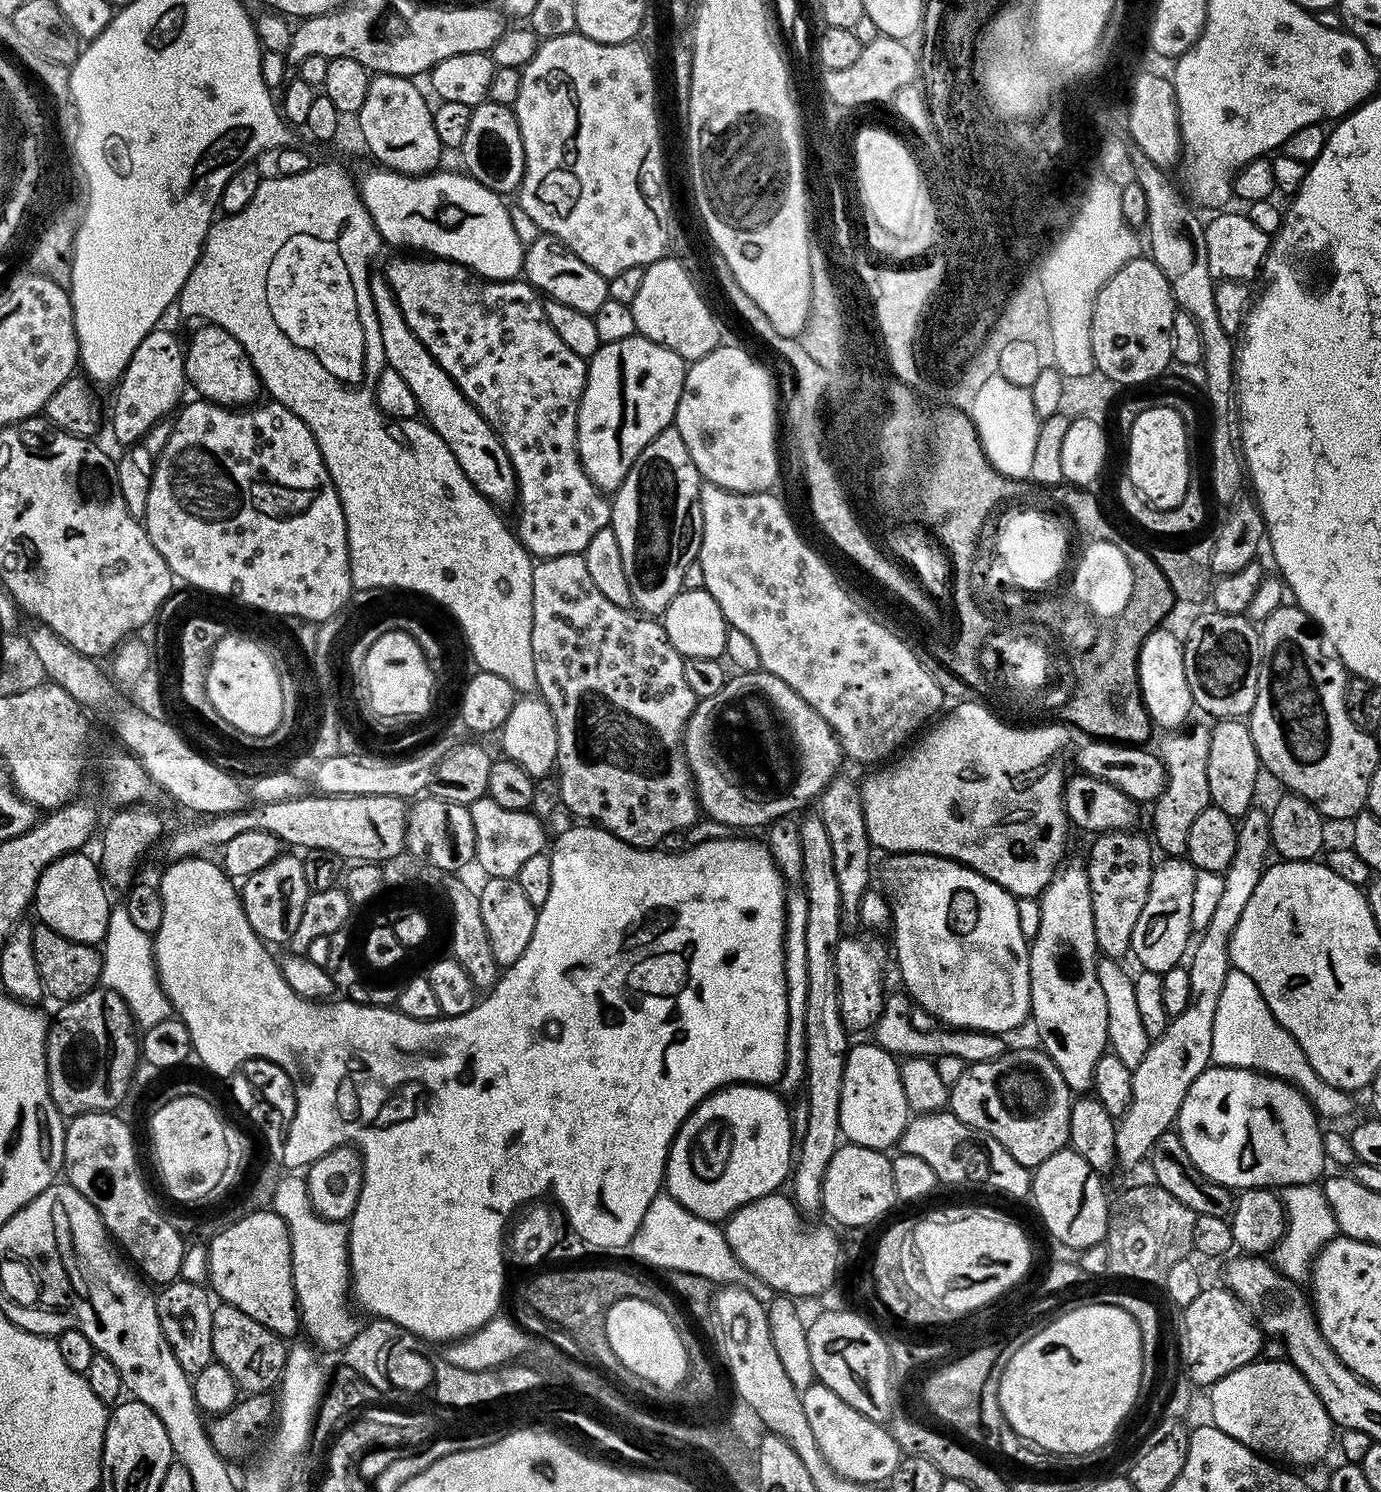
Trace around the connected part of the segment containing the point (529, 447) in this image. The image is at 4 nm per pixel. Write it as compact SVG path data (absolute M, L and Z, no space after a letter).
M396 254L382 273L406 318L406 326L418 334L418 342L430 350L434 362L450 374L460 393L496 431L516 472L516 524L514 531L529 556L549 560L555 556L579 556L590 538L612 522L609 497L594 486L580 461L576 445L578 406L588 380L585 357L574 354L546 318L544 300L527 280L485 280L471 268L453 260L425 258L420 254Z

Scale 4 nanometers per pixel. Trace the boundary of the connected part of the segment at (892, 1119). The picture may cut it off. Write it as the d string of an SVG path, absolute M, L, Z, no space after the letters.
M868 1042L868 1044L853 1043L849 1047L846 1066L842 1074L842 1094L838 1106L838 1118L840 1119L840 1135L849 1144L881 1150L888 1150L891 1144L892 1147L899 1145L900 1136L910 1119L910 1111L906 1102L905 1091L902 1088L900 1064L897 1057L893 1056L891 1052L879 1048L875 1042Z

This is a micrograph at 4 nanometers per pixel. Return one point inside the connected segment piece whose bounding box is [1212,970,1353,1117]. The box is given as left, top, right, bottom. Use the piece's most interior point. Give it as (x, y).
(1246, 1035)

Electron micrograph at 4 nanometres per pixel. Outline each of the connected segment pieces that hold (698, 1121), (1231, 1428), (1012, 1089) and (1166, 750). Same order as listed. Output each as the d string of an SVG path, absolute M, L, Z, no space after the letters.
M733 1084L712 1093L676 1131L664 1169L666 1192L690 1214L723 1222L751 1200L773 1195L794 1167L794 1136L785 1097L758 1084Z
M1261 1358L1242 1366L1211 1385L1208 1396L1214 1406L1216 1428L1265 1458L1285 1460L1280 1462L1288 1466L1316 1464L1331 1444L1333 1447L1334 1425L1330 1414L1326 1414L1326 1406L1322 1406L1310 1382L1287 1359Z
M1039 1047L1006 1050L998 1058L967 1065L964 1073L950 1087L950 1110L977 1132L990 1134L1010 1155L1029 1170L1046 1162L1050 1154L1062 1150L1070 1134L1070 1114L1074 1093L1066 1086L1066 1078L1058 1074L1058 1066Z
M1207 727L1192 728L1187 730L1176 730L1168 736L1160 744L1158 749L1159 757L1164 761L1165 770L1167 772L1167 784L1165 790L1160 797L1151 805L1152 810L1152 832L1154 844L1157 849L1164 851L1163 855L1168 858L1180 858L1188 851L1186 842L1190 839L1190 825L1194 822L1194 818L1198 818L1198 814L1202 814L1202 810L1206 810L1210 806L1210 789L1207 781L1207 762L1210 758L1210 740L1211 734Z

